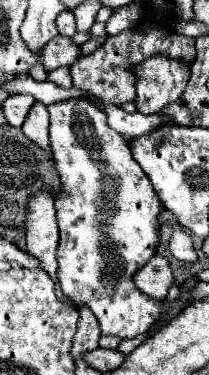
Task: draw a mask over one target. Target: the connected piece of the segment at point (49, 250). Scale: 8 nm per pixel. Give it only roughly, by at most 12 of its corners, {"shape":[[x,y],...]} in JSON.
{"shape":[[53,198],[27,204],[27,248],[55,280],[59,228]]}

